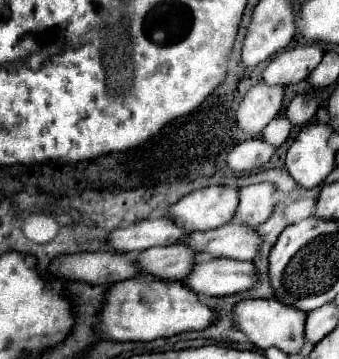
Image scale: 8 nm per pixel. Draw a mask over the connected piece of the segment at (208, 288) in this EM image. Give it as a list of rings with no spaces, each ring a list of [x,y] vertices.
[[[212,258],[208,262],[196,262],[192,272],[182,280],[184,286],[188,286],[198,296],[228,296],[242,290],[248,290],[248,286],[254,286],[256,274],[252,262],[234,262],[228,258]]]

